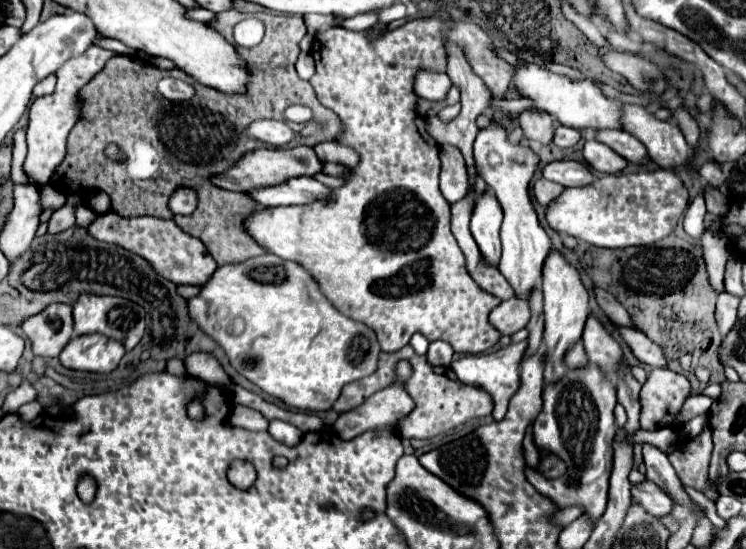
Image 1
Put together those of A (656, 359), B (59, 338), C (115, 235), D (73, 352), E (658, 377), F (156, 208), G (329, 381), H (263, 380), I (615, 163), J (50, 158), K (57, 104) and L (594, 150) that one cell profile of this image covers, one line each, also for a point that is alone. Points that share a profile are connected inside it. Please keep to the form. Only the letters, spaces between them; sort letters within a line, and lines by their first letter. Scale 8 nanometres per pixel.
A
B
C
D
E
F
G H
I L
J K

